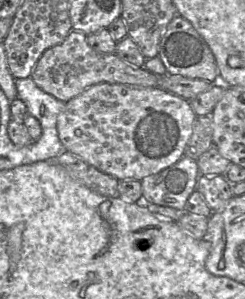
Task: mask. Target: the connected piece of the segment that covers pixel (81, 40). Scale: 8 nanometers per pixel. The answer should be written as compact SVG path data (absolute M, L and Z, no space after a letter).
M74 30L72 31L72 33L69 35L69 37L59 46L57 46L56 48L54 48L53 50L51 50L41 61L41 63L39 64L39 66L37 67L37 69L35 70L33 79L38 83L38 85L48 94L54 96L55 98L62 100L64 102L69 102L71 100L73 100L74 98L78 97L79 95L81 95L83 92L85 92L87 89L98 85L98 84L120 84L120 85L127 85L127 86L131 86L131 87L138 87L138 88L158 88L158 77L162 76L162 75L155 75L151 72L149 72L148 70L146 70L143 67L134 67L128 63L126 63L125 61L123 61L122 59L120 59L116 54L101 54L98 53L96 51L94 51L90 45L89 45L89 37L78 33L78 32L74 32Z

